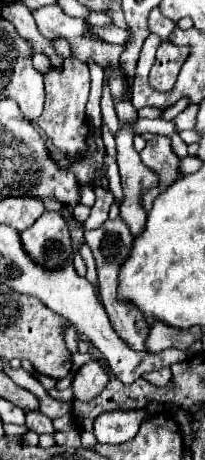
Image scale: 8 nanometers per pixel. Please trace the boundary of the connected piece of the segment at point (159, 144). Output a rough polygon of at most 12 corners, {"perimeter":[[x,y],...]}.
{"perimeter":[[156,134],[140,152],[158,174],[158,188],[174,184],[180,158],[170,138]]}

